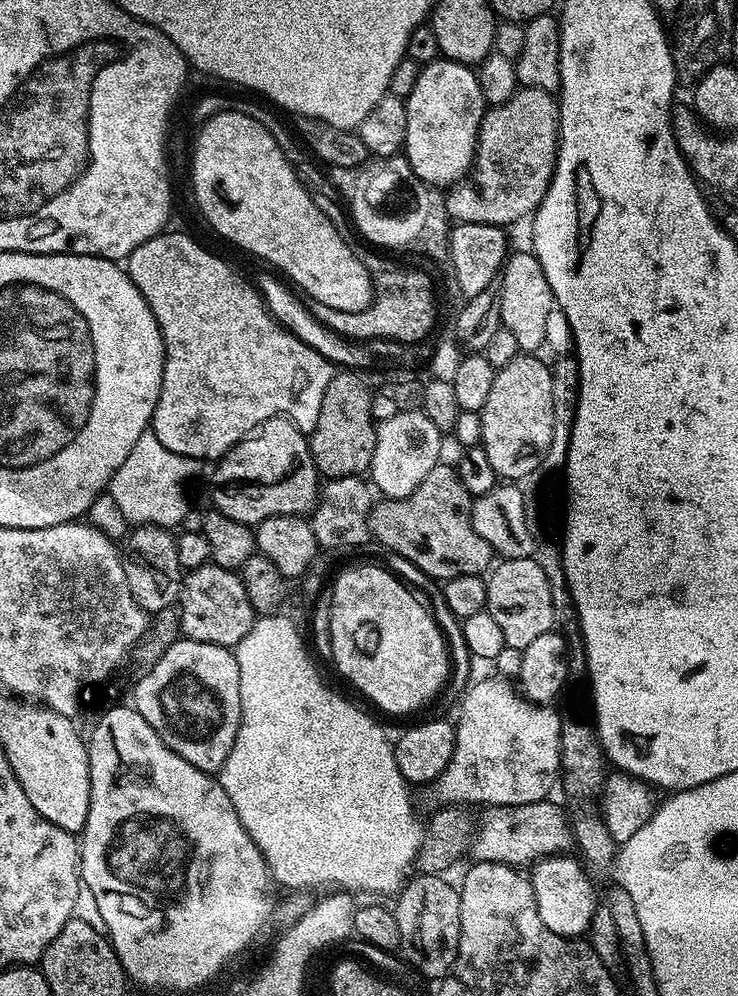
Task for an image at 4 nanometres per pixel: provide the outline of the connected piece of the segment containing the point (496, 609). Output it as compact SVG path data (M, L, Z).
M536 558L501 559L491 569L486 583L488 585L488 606L486 611L492 615L494 622L498 622L499 628L502 629L502 638L507 647L522 650L526 646L530 646L530 642L535 642L541 634L553 631L557 619L554 610L554 598L552 597L552 583L548 580L548 574L543 563L540 565Z

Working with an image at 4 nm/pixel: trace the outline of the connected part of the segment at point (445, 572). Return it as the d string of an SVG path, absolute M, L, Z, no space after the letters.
M441 462L426 474L426 478L406 498L381 499L373 503L368 527L374 540L384 548L409 560L420 572L443 582L459 576L478 576L487 573L494 564L494 551L474 530L472 502L474 497L462 486L455 467Z

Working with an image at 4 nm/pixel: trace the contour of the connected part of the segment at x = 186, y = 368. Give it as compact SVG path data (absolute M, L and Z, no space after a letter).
M165 230L159 236L142 242L142 246L135 248L126 261L128 276L134 282L134 286L138 286L142 298L146 298L146 302L158 322L162 342L164 343L164 373L162 374L162 386L158 394L156 409L152 415L151 432L157 436L162 445L166 446L167 450L203 462L219 460L239 440L255 433L262 422L266 422L275 416L286 416L300 427L301 432L311 434L314 426L318 426L318 410L322 410L322 394L326 394L326 386L330 386L330 378L334 374L332 363L326 358L322 358L322 354L310 350L310 346L306 346L301 340L294 338L294 334L290 334L283 326L278 324L276 319L268 313L268 307L264 305L264 300L260 297L259 291L249 281L248 285L222 257L216 255L215 251L204 249L199 239L191 240L184 232Z

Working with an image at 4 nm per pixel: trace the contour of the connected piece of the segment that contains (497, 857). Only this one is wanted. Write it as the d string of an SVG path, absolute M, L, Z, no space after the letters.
M551 799L536 801L533 804L516 807L493 807L485 818L484 825L479 825L471 845L471 855L476 860L498 862L513 866L528 866L533 862L571 849L574 844L574 832L564 821L560 808L551 804Z

